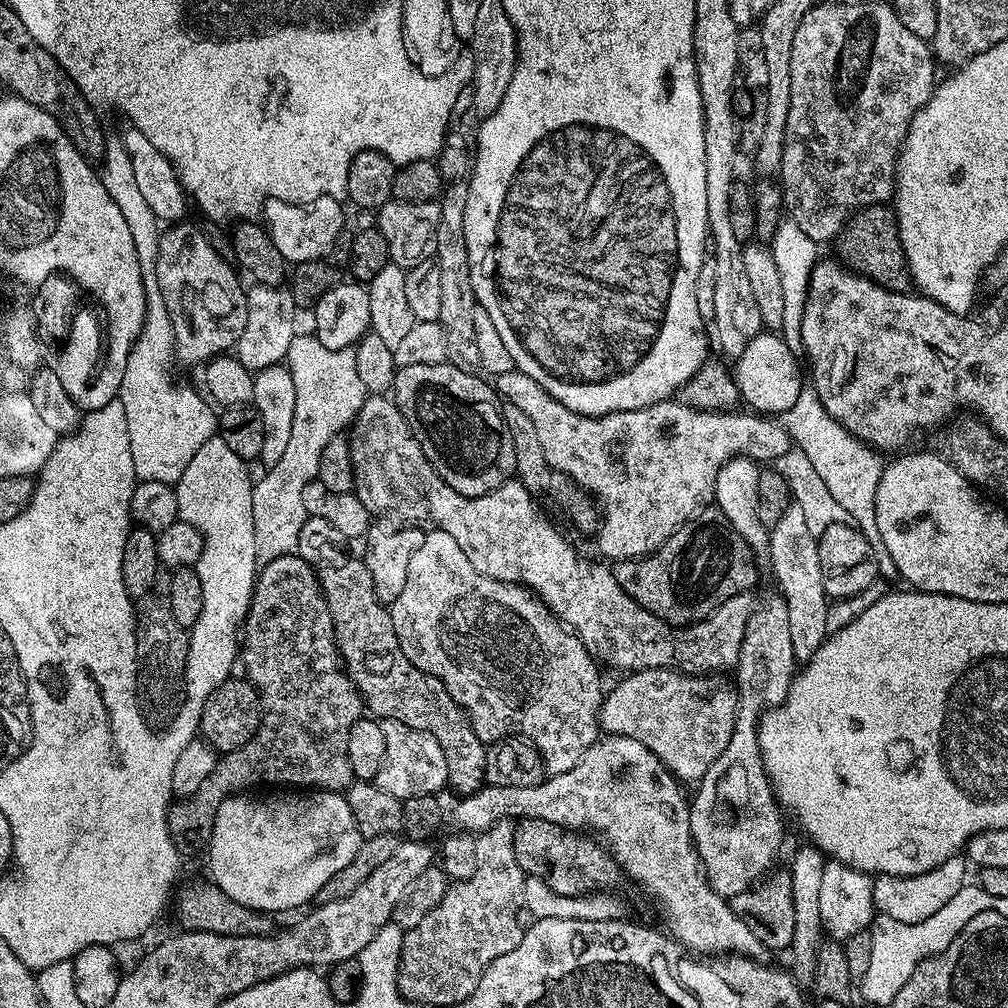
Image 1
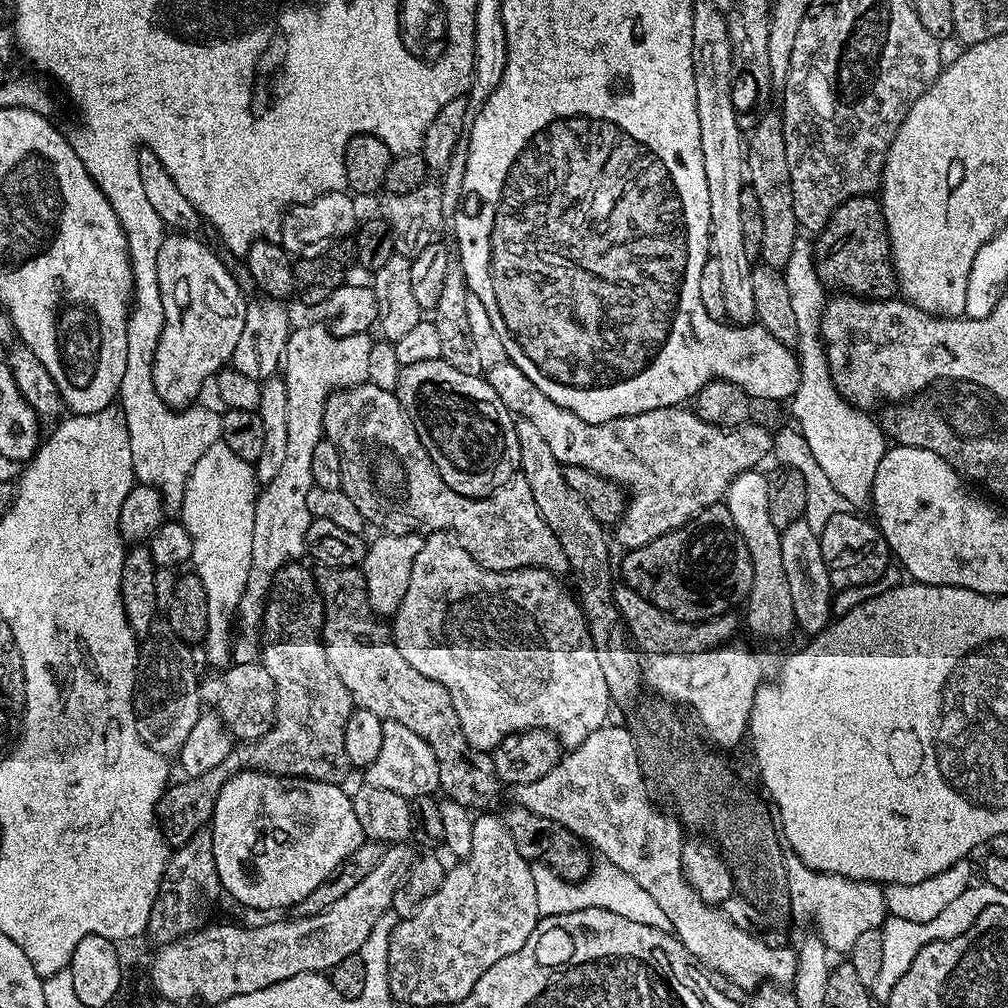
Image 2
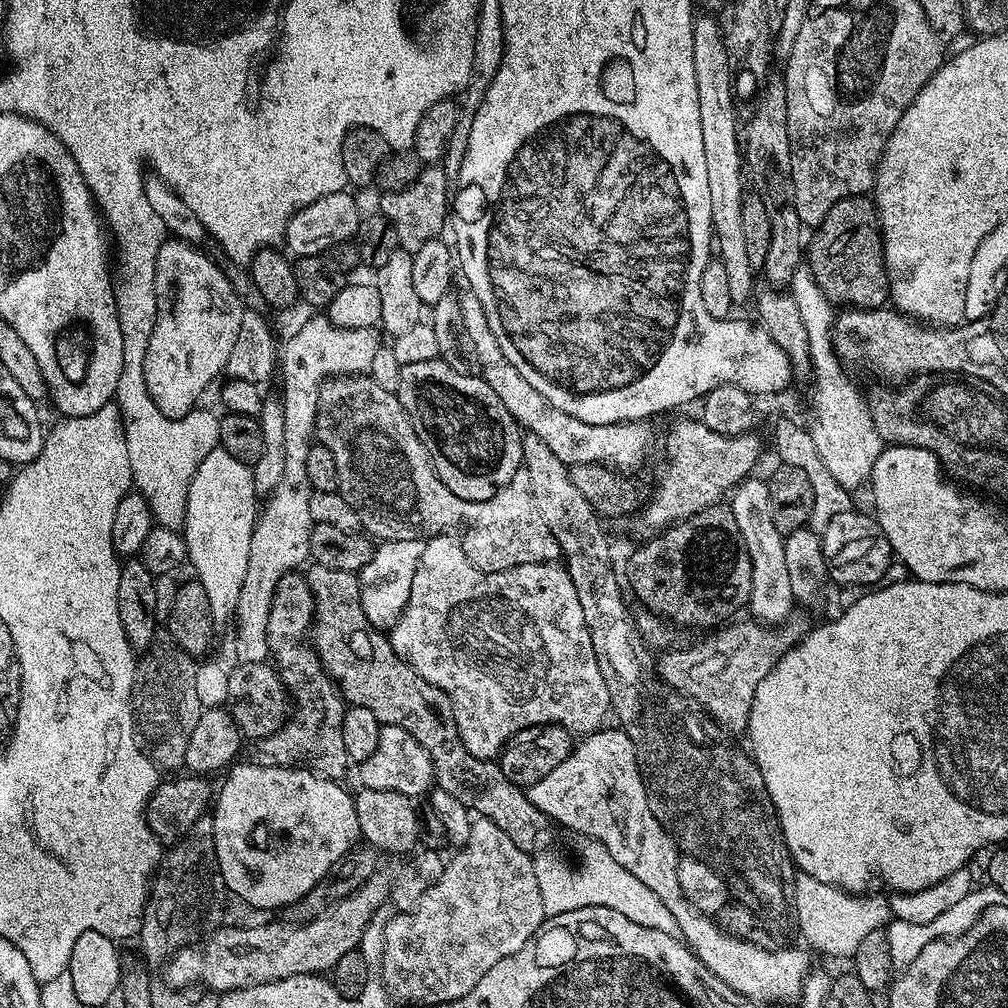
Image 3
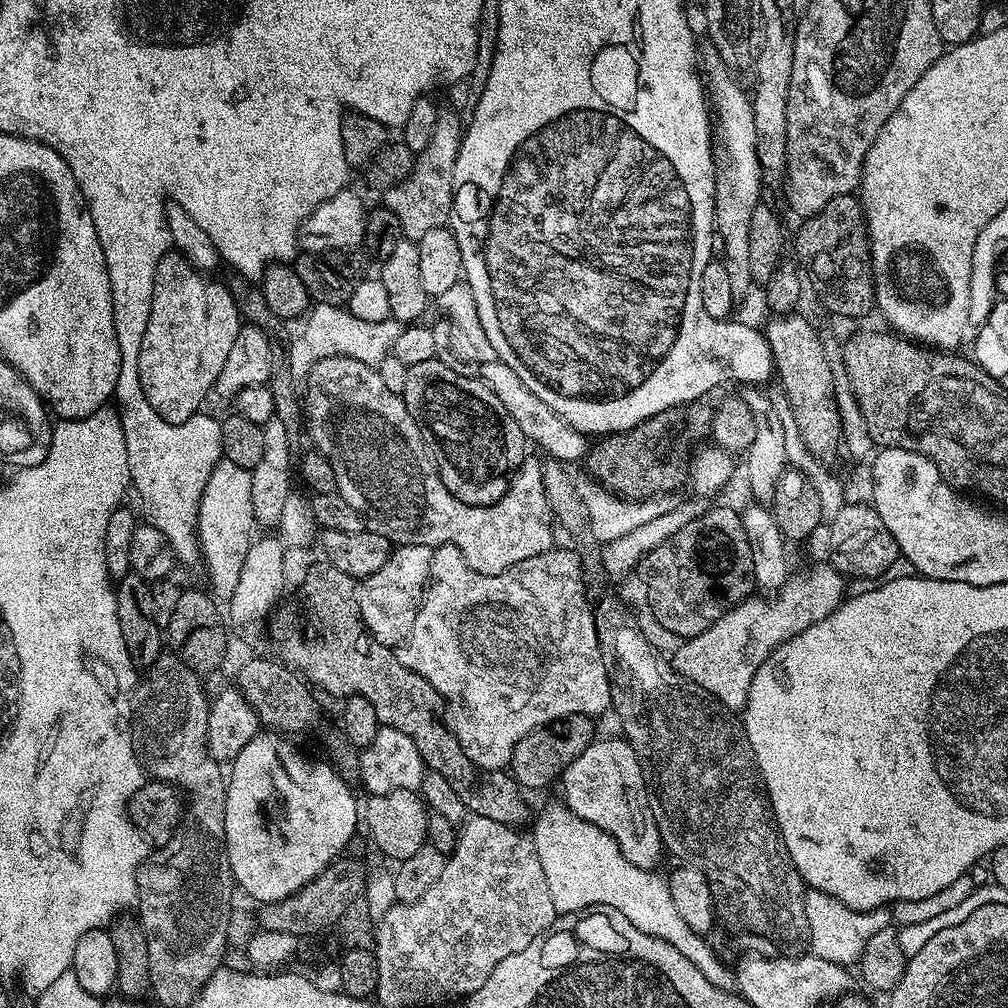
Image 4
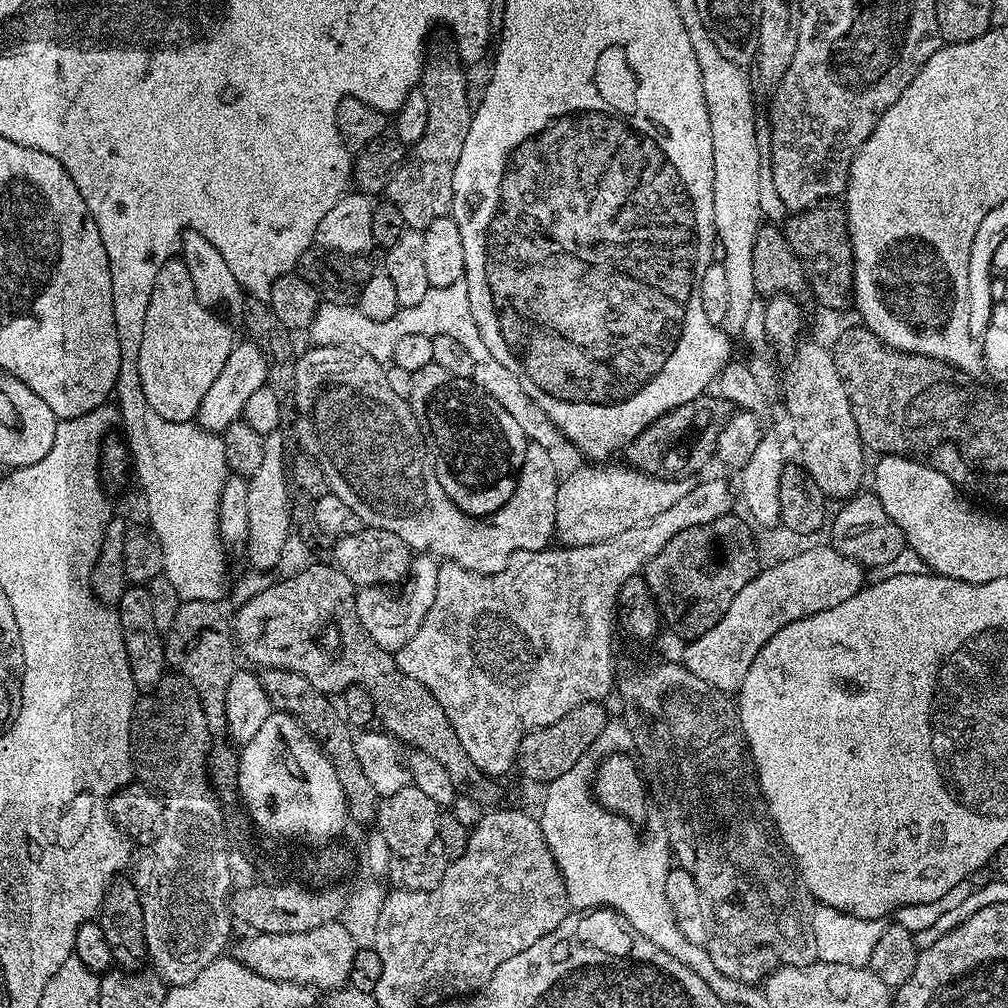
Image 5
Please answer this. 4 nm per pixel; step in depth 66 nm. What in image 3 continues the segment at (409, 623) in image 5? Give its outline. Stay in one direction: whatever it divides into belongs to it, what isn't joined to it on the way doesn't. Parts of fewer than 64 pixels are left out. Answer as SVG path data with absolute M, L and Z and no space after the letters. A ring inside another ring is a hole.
M385 540L375 545L370 562L360 569L362 614L366 614L368 621L376 628L391 630L406 610L410 588L414 586L414 572L418 570L424 546L423 540Z

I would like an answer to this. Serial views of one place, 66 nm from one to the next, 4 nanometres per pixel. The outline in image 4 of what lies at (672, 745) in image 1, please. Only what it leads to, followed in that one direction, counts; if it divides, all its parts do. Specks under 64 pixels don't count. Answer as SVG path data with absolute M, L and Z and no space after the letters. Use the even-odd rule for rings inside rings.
M828 562L814 565L809 572L800 572L797 576L796 573L789 575L780 591L771 598L753 594L747 600L743 600L741 604L735 604L726 614L722 614L722 618L718 618L718 622L714 622L714 626L702 630L702 634L687 637L681 643L684 645L676 653L671 653L672 667L677 672L681 672L690 682L706 689L729 712L743 713L750 694L750 682L754 682L754 674L758 674L762 662L766 662L766 658L770 658L770 654L778 646L782 646L798 634L802 634L802 630L814 626L814 622L822 622L822 618L829 616L845 599L845 585L844 573L833 568Z

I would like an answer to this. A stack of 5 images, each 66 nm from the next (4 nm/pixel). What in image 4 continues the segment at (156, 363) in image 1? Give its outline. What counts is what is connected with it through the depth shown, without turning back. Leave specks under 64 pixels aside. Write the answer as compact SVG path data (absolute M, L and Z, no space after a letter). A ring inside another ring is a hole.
M142 348L120 350L120 369L114 393L115 403L120 403L118 415L126 438L128 478L134 492L136 488L140 495L140 504L144 507L143 519L166 534L177 561L181 565L199 565L202 557L196 523L206 482L222 458L220 420L197 414L181 424L166 422L166 418L162 418L154 406L146 402L146 394L138 378L138 356L134 356L138 350Z

